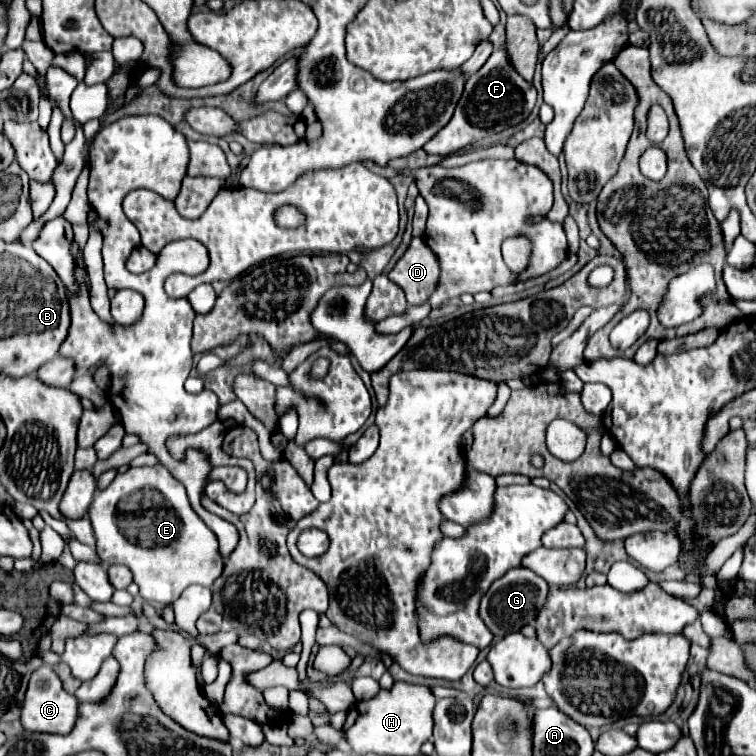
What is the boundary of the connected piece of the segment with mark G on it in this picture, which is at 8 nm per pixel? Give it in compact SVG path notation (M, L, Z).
M523 567L509 569L483 595L481 605L479 605L479 617L483 619L483 623L489 627L489 631L495 637L505 637L535 619L537 611L543 607L547 599L547 587L549 585L529 569L523 569Z

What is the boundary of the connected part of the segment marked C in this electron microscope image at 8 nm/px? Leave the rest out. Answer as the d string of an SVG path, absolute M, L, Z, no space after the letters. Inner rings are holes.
M49 665L39 667L31 679L29 687L25 691L25 699L21 705L21 723L25 731L39 731L39 733L69 733L75 725L77 717L77 699L63 691L59 677L53 673Z

